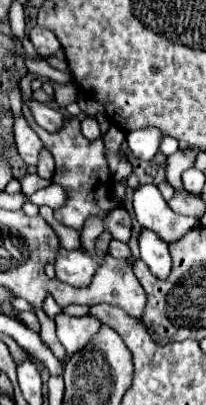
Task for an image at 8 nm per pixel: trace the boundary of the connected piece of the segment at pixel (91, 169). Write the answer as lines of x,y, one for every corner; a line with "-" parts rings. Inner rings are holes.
26,117
26,121
38,133
38,137
42,139
42,143
46,143
48,151
54,155
54,159
56,159
56,171
54,171
52,179
40,179
39,176
33,174
25,175
24,179
20,181
24,195
30,197
38,189
44,189
48,185
60,185
66,191
68,199
66,199
66,203
62,207
54,209
54,217
62,225
72,227
76,231
82,231
82,225
84,225
84,221
88,217
100,217
100,219
104,219
110,211
114,211
116,207
120,207
120,203
114,201
112,193
110,193
112,179
110,179
110,171
108,171
106,147
104,147
102,137
96,139
96,141
88,141
80,133
80,119
76,119
76,117
68,117
64,129
58,131
58,133
44,131
32,117

